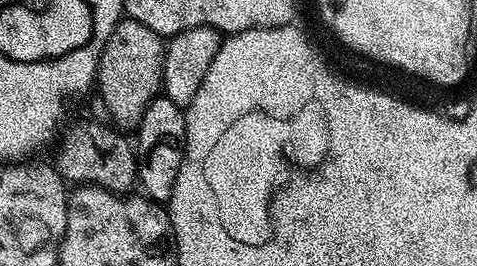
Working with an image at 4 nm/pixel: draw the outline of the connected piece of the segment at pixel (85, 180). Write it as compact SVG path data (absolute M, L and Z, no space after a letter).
M82 125L69 135L64 149L56 161L54 160L55 168L59 169L60 176L64 178L65 182L72 183L72 181L77 181L75 184L80 187L97 185L99 189L105 189L119 195L128 195L133 192L134 186L138 181L136 176L136 150L131 140L127 141L122 134L115 133L115 131L120 131L115 128L112 129L107 129L104 125Z

